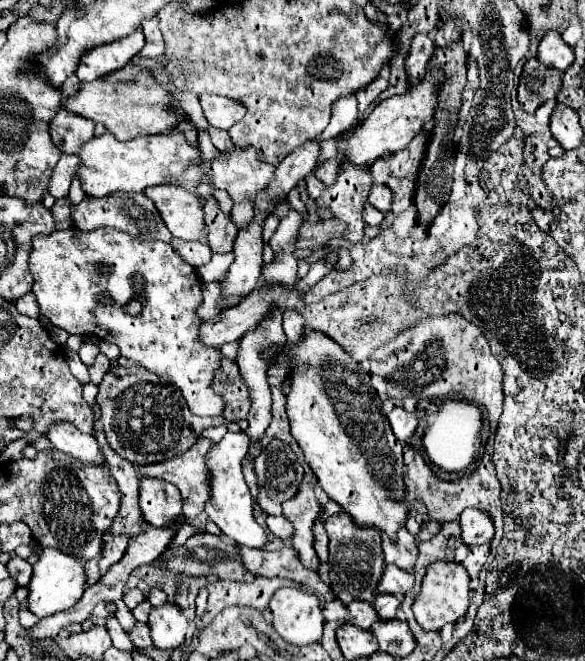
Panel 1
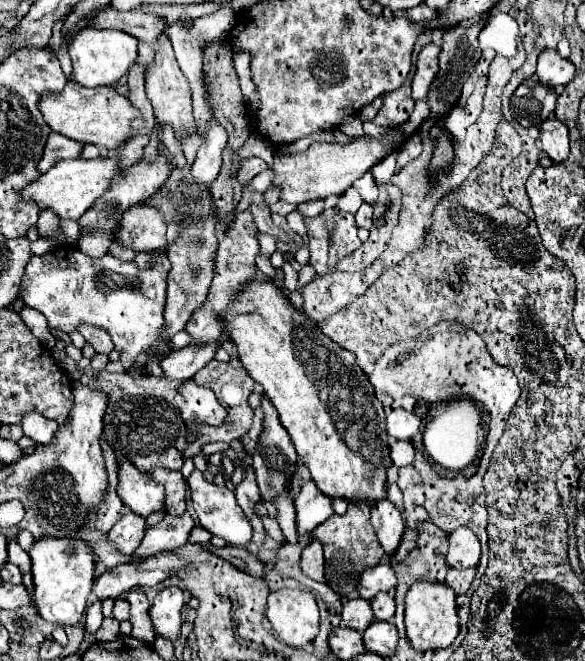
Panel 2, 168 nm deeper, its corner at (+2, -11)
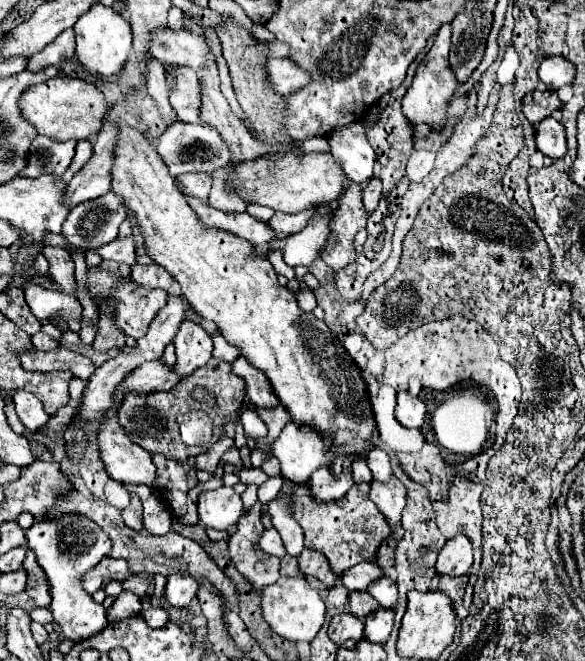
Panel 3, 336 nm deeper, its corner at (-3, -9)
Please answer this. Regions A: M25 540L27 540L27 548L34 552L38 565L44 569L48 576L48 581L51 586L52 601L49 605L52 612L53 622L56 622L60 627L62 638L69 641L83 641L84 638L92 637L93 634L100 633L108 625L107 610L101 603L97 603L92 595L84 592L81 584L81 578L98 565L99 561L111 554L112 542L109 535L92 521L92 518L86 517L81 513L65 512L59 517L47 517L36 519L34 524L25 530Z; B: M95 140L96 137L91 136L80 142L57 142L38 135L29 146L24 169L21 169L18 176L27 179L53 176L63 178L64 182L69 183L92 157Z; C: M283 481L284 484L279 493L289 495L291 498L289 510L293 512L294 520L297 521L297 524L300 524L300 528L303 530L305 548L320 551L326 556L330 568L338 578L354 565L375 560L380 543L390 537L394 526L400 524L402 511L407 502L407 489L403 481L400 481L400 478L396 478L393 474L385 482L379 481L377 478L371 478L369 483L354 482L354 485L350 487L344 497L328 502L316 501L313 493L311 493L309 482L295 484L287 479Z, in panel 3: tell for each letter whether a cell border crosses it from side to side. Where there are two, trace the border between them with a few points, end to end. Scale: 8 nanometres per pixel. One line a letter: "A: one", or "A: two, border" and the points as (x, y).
A: one
B: two, border (77, 142), (74, 147), (75, 152), (71, 163), (61, 175), (62, 177)
C: two, border (369, 483), (368, 497), (392, 528)

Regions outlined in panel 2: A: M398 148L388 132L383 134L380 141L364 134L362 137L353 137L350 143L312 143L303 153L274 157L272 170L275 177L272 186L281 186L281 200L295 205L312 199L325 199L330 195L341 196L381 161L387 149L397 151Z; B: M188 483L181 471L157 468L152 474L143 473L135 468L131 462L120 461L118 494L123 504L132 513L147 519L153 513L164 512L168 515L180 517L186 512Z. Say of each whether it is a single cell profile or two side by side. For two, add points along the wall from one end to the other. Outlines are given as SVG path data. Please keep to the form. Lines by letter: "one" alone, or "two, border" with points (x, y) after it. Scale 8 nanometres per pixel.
A: one
B: two, border (151, 474), (164, 488), (165, 512)

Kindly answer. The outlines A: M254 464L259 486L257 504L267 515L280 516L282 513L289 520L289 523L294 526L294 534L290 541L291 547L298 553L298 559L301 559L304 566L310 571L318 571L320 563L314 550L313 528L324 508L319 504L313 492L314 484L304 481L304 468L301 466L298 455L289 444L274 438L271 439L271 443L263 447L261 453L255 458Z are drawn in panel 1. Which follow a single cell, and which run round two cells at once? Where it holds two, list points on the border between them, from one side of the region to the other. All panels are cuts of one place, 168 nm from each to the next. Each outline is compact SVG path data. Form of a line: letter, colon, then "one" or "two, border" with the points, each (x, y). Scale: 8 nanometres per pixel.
A: two, border (303, 480), (296, 493), (281, 505), (282, 512)

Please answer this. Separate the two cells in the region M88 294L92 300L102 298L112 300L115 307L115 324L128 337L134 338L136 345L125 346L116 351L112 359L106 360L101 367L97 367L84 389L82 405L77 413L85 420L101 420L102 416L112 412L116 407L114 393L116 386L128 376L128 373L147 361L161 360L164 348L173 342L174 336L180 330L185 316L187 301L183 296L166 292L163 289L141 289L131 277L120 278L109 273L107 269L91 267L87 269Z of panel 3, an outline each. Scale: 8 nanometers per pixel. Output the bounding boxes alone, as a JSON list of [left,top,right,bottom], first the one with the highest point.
[[87,266,171,340],[77,294,188,421]]

